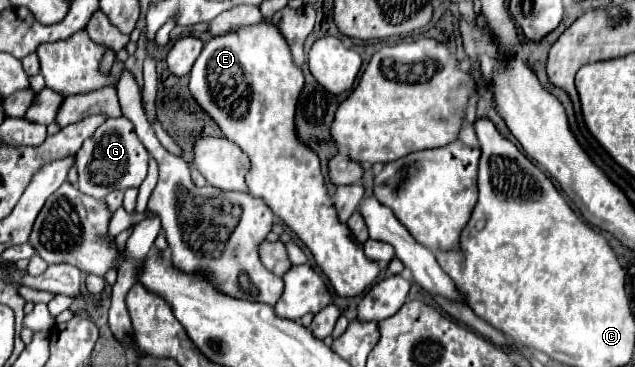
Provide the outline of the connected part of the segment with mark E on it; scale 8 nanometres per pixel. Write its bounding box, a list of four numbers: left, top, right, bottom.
[189,22,381,296]

